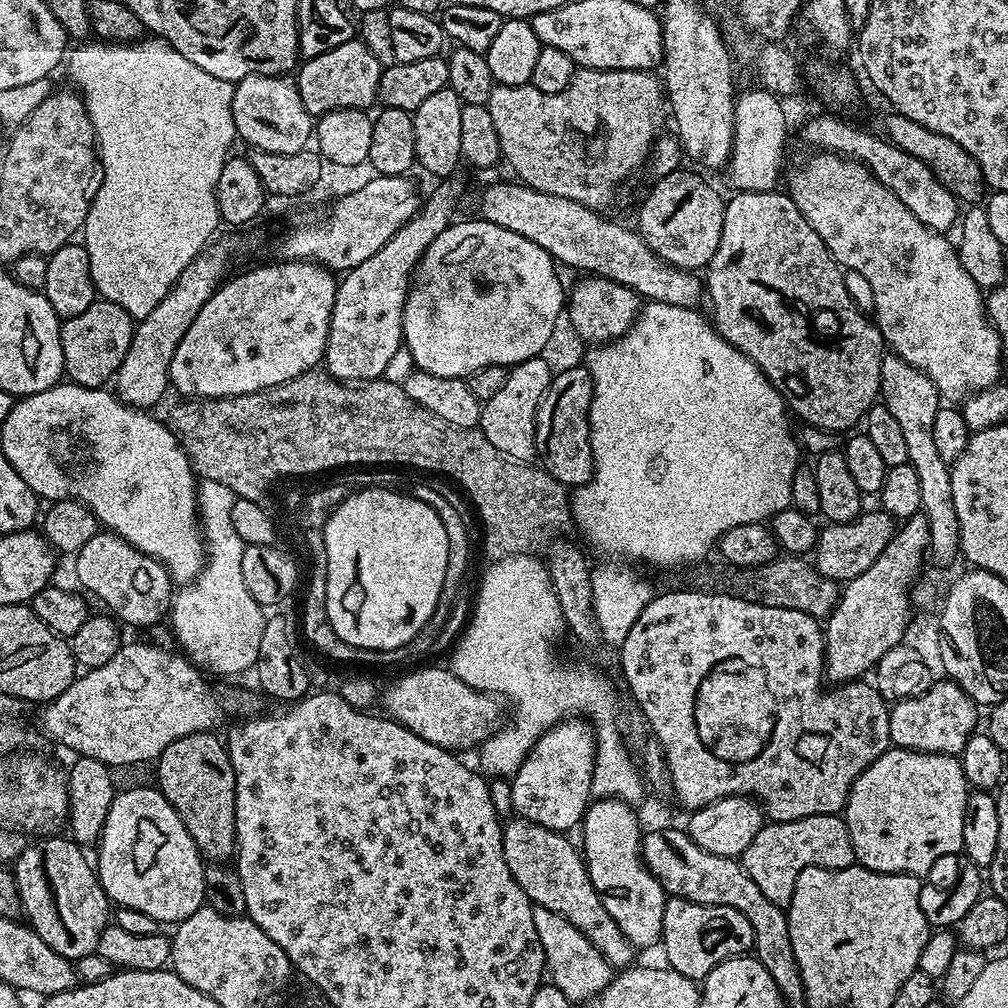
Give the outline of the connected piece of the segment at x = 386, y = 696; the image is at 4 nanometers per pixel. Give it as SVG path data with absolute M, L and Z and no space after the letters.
M426 667L405 671L405 676L398 677L385 692L383 689L383 711L418 734L418 738L426 738L426 742L434 742L450 752L464 754L467 748L479 749L501 727L501 701L495 695L466 686L466 682L462 682L462 678L458 678L447 667Z

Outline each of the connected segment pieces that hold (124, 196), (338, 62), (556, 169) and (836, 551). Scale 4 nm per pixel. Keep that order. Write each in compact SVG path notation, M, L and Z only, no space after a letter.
M141 38L133 43L107 43L107 42L91 42L81 43L81 48L71 49L70 55L66 60L66 68L68 64L68 76L73 80L75 91L84 98L84 105L86 110L90 114L90 122L94 126L96 131L96 146L100 153L100 169L104 172L102 174L102 182L98 186L98 190L92 193L92 204L88 208L86 214L86 222L82 229L82 243L86 254L90 257L90 274L91 280L95 284L97 295L103 299L114 302L115 305L120 305L127 313L130 313L134 320L144 319L146 314L150 314L151 310L154 310L155 306L158 306L158 302L166 296L171 290L173 283L181 274L181 270L185 269L186 266L192 261L199 252L203 252L205 248L209 247L212 235L216 232L216 227L221 227L222 221L220 218L220 211L216 205L216 187L218 186L218 174L222 174L222 166L230 158L228 152L232 148L232 140L237 139L236 127L234 126L234 114L232 113L232 99L234 98L234 84L233 81L223 80L222 78L214 78L214 74L206 74L206 70L202 70L202 66L194 66L194 62L190 62L190 58L182 58L182 54L178 54L178 50L174 50L164 40L159 38Z
M353 38L342 46L334 46L334 50L326 50L326 54L318 54L318 58L304 60L299 65L300 76L295 77L295 82L306 110L313 118L319 118L330 110L367 109L368 104L375 105L380 91L381 71L378 58L374 58L374 54L370 54L359 39Z
M581 68L577 71L576 77L558 94L542 94L531 84L522 86L506 86L505 84L496 84L493 87L490 98L487 102L487 108L491 115L491 121L494 122L498 142L501 144L501 157L503 163L508 163L512 167L512 172L517 181L521 184L527 184L534 190L542 190L546 194L558 194L558 198L570 198L582 202L582 206L594 208L597 210L608 210L616 200L616 195L620 192L620 187L639 170L645 167L650 153L653 151L653 144L658 136L661 135L662 128L660 123L666 120L666 89L662 83L661 77L655 71L643 72L642 70L594 70L593 68Z
M883 510L876 512L861 511L857 520L845 524L828 524L819 529L814 549L814 567L828 580L847 582L858 578L862 570L874 566L878 554L886 550L892 535L896 533L898 524L893 517Z

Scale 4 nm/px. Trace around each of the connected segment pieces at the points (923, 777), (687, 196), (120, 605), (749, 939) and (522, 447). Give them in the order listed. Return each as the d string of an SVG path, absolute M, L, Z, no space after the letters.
M895 746L889 747L888 751L883 752L873 764L866 766L866 770L862 770L862 774L858 776L854 782L854 786L850 790L848 801L842 813L842 819L845 826L848 827L848 833L850 834L850 842L854 846L856 860L859 861L863 867L874 870L875 872L901 872L907 876L927 877L927 872L930 871L943 856L952 856L955 852L959 853L961 849L963 849L962 822L966 818L966 802L968 801L969 791L970 785L968 779L957 757L938 754L937 752L915 752L914 750L906 750L905 748Z
M677 170L665 177L657 179L654 186L648 192L644 205L640 208L640 236L648 243L650 250L658 254L666 262L670 262L679 268L689 270L707 269L710 258L714 258L714 250L718 250L718 238L722 238L722 218L724 217L725 197L720 197L720 192L712 184L707 184L701 173L684 172Z
M107 530L97 531L96 536L90 538L90 542L86 542L86 546L82 546L80 552L75 553L74 560L76 560L76 580L81 584L79 587L85 593L93 592L109 608L105 609L121 625L127 626L129 624L132 628L148 628L151 624L158 623L163 616L165 619L169 615L170 601L174 596L172 577L169 576L159 560L146 555L145 552L140 552L133 544L126 542L116 533Z
M668 896L664 902L664 934L662 949L667 967L686 974L686 978L703 981L714 966L735 956L746 956L753 951L756 931L746 922L746 914L738 914L730 906L706 906L683 900L680 896Z
M543 355L522 361L509 371L502 390L494 398L483 401L479 429L490 442L510 460L528 462L536 456L536 411L546 394L554 375L554 368L544 361Z

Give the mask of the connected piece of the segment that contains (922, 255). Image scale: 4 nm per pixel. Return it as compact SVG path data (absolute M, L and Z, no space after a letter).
M834 152L812 154L793 174L786 188L841 269L857 272L868 283L872 291L872 308L876 311L874 319L885 345L895 355L910 362L910 366L922 370L945 401L960 402L973 392L1001 383L1000 336L988 319L985 293L966 274L959 261L957 245L948 241L945 233L918 222L918 218L902 206L900 199L874 178L867 166Z

